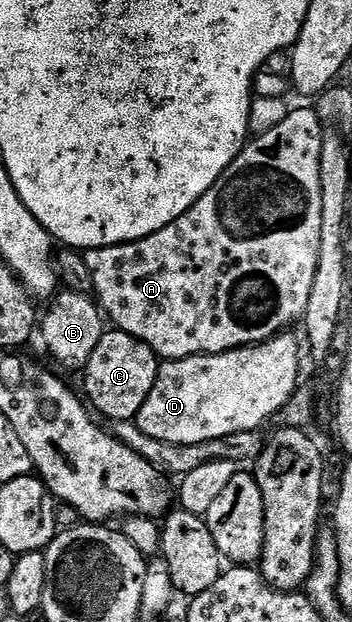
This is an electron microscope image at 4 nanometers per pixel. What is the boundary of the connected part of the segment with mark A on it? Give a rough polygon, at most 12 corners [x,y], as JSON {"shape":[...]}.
{"shape":[[315,109],[251,139],[178,220],[84,254],[164,360],[304,317]]}

